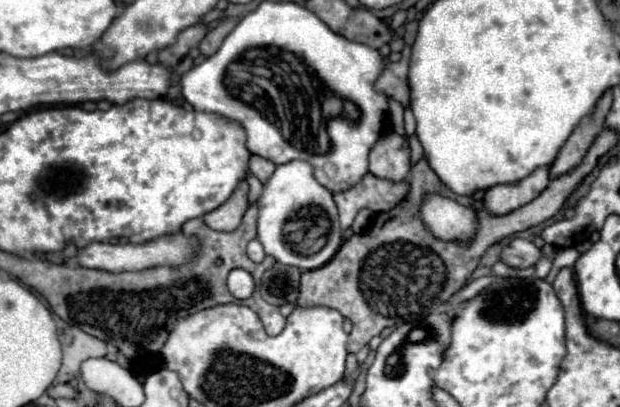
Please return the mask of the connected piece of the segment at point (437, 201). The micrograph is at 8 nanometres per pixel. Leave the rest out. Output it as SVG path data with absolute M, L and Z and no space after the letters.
M427 195L423 199L421 219L435 237L457 243L469 243L477 225L477 213L473 209L441 195Z

